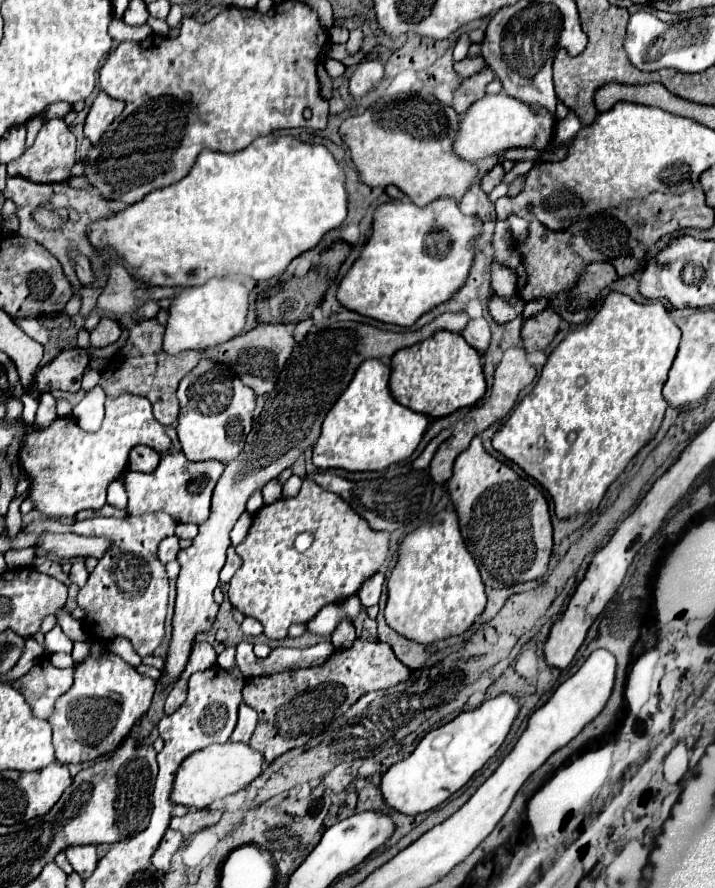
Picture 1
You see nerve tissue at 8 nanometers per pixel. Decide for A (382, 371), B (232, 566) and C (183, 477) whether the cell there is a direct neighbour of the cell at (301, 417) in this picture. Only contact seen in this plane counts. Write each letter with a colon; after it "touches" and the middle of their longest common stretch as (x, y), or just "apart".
A: touches (338, 398)
B: touches (224, 562)
C: touches (212, 494)

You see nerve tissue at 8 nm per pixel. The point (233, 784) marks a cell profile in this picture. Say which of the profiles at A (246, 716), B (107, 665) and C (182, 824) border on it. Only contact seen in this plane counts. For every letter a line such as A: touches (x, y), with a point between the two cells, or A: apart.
A: touches (239, 741)
B: apart
C: touches (199, 808)

